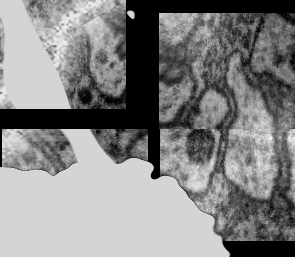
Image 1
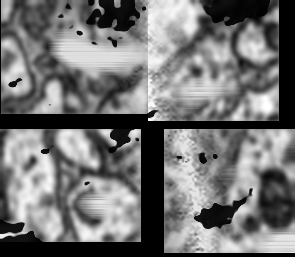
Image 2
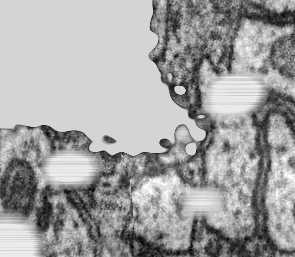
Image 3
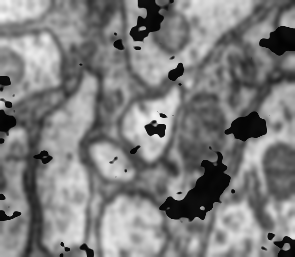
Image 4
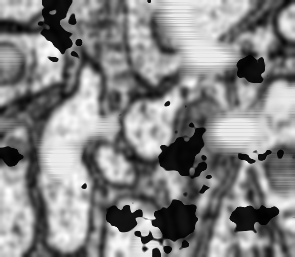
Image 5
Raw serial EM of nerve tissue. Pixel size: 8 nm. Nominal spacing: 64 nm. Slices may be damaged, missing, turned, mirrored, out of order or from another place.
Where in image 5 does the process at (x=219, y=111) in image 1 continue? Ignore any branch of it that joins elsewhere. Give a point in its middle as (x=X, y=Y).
(x=116, y=168)

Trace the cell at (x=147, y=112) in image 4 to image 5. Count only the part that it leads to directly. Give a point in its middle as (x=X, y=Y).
(x=147, y=126)

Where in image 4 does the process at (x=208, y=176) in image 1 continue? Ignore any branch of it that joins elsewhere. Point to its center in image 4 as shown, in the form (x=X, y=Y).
(x=132, y=234)

